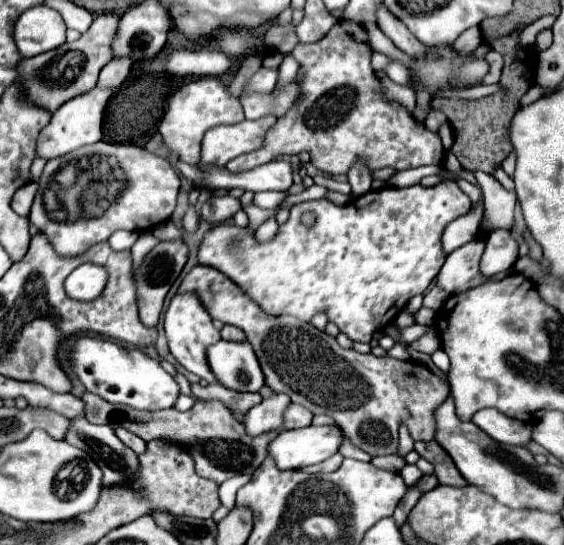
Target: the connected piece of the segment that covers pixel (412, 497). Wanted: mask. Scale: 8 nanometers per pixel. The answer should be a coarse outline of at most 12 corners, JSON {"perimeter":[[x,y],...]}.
{"perimeter":[[416,487],[408,488],[392,516],[397,525],[405,523],[409,511],[419,501]]}

